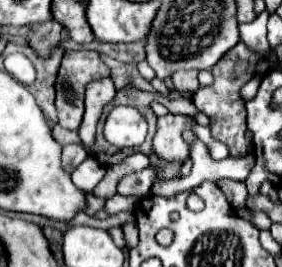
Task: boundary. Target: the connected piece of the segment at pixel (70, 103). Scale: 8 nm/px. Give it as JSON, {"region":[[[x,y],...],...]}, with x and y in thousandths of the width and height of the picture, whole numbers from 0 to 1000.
{"region":[[[337,187],[238,195],[202,285],[202,419],[209,464],[273,487],[294,449],[294,352],[309,307],[387,285],[387,255]]]}

